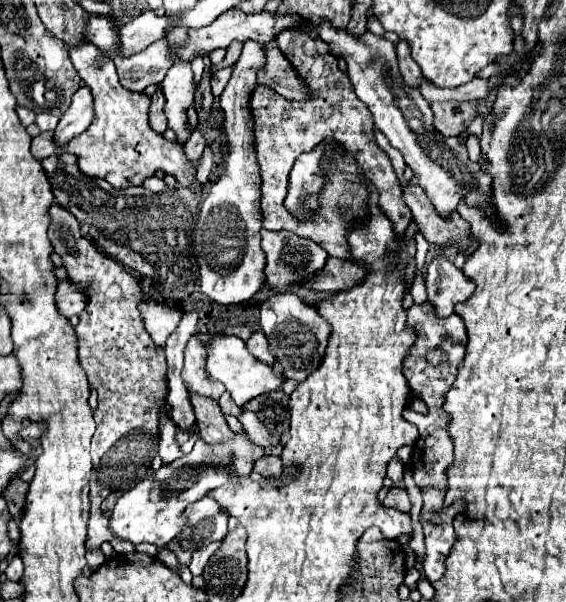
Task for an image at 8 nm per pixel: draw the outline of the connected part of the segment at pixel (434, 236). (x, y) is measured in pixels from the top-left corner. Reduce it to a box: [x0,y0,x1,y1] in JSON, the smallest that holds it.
[403,183,475,255]

